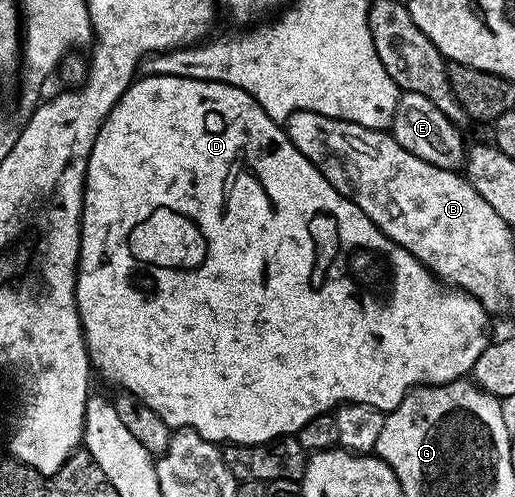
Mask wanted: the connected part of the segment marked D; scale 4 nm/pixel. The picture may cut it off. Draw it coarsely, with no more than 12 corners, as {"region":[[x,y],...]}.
{"region":[[243,88],[85,173],[89,360],[255,444],[464,379],[490,315]]}

